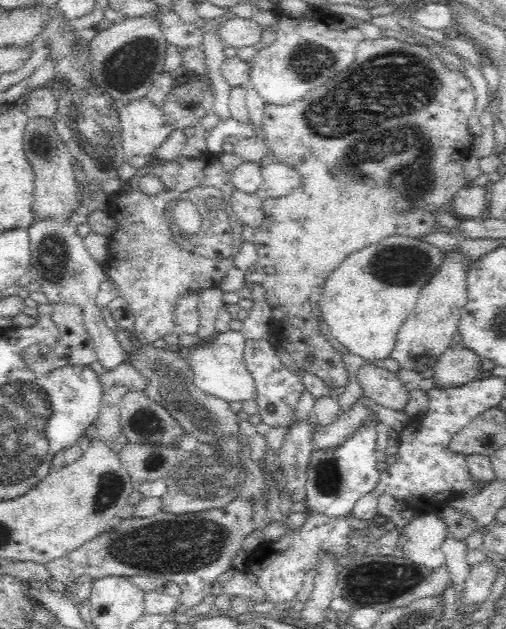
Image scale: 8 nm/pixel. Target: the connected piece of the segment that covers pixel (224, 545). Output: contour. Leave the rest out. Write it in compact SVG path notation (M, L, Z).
M235 498L225 507L204 512L177 515L159 511L144 518L123 518L114 528L108 528L59 559L45 562L44 566L55 581L64 584L71 583L73 579L83 575L95 580L107 576L127 577L127 575L165 578L179 586L179 604L190 610L199 605L207 593L213 592L213 582L221 573L232 569L233 558L243 550L243 538L255 529L255 524L251 522L253 515L251 505L252 500Z

